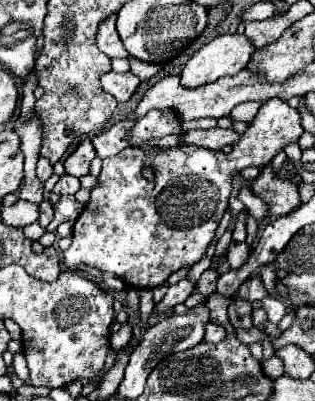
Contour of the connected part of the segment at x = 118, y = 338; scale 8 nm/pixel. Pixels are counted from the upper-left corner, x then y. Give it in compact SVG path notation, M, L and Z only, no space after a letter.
M128 320L126 324L122 324L122 328L110 336L110 344L112 344L114 350L120 350L122 346L126 346L126 342L130 338L132 338L132 320Z

